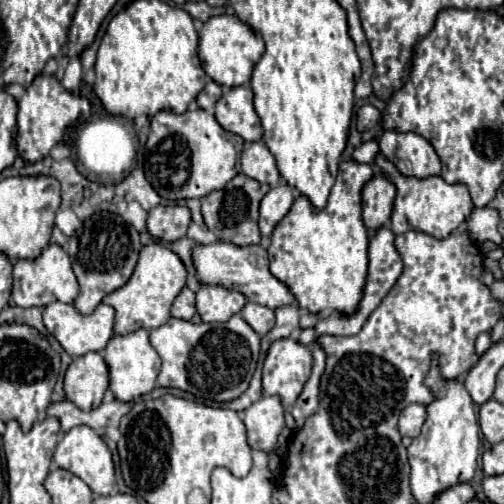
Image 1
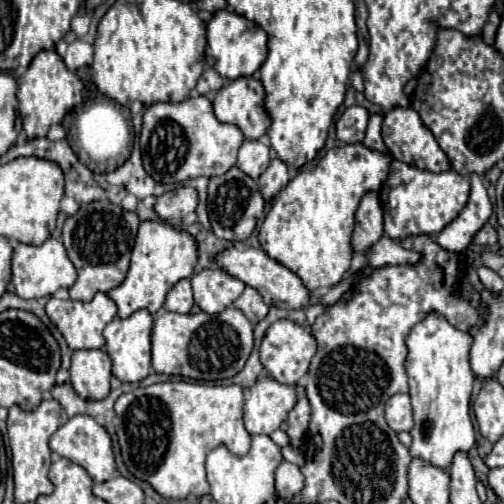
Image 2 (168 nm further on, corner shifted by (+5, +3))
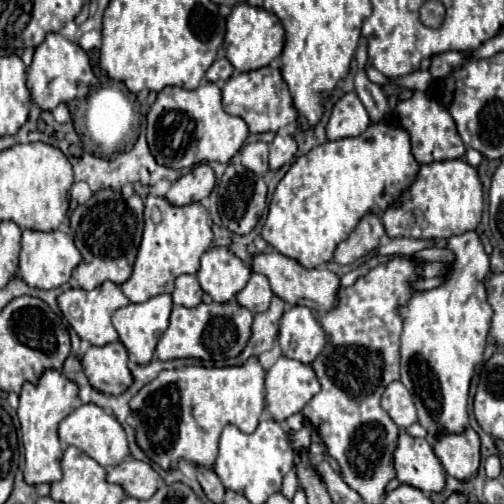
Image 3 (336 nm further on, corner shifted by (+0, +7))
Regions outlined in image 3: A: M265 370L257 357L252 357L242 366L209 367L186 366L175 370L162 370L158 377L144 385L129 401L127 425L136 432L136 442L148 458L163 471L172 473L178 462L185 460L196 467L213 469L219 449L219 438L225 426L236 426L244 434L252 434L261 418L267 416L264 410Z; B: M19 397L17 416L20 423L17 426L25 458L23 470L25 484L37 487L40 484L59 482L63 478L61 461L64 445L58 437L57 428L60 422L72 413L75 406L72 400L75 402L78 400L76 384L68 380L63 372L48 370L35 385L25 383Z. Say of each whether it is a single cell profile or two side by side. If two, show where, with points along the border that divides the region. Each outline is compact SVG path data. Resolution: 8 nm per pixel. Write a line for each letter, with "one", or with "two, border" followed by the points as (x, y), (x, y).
A: one
B: one

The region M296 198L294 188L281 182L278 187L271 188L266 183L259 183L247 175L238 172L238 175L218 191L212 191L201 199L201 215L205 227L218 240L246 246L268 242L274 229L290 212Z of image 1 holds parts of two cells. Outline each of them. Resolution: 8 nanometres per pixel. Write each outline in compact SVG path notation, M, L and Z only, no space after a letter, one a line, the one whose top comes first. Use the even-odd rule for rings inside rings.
M238 172L238 175L218 191L212 191L201 199L201 215L205 227L208 228L218 240L246 246L263 243L259 231L259 205L261 199L270 192L270 186L250 179L247 175Z
M282 181L278 187L270 188L270 192L261 199L258 226L264 241L268 242L276 225L288 215L295 198L295 189Z

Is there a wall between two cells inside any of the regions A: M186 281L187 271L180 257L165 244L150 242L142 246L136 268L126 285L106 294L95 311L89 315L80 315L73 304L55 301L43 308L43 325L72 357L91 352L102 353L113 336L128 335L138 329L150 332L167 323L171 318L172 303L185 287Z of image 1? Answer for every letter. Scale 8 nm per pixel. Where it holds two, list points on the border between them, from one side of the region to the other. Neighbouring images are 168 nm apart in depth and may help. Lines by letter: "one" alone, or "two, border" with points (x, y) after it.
A: two, border (101, 302), (109, 304), (114, 311), (112, 327), (114, 335)

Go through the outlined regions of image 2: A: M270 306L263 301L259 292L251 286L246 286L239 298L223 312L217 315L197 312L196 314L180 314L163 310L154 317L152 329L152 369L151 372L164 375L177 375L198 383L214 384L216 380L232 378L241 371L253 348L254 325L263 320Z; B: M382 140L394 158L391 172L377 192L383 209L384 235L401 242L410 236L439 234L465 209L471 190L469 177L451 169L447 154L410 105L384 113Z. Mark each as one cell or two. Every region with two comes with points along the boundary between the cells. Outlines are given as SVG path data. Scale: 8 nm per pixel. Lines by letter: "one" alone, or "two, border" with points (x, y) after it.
A: two, border (233, 305), (243, 315), (253, 325)
B: two, border (394, 159), (430, 171), (437, 172), (450, 169)

